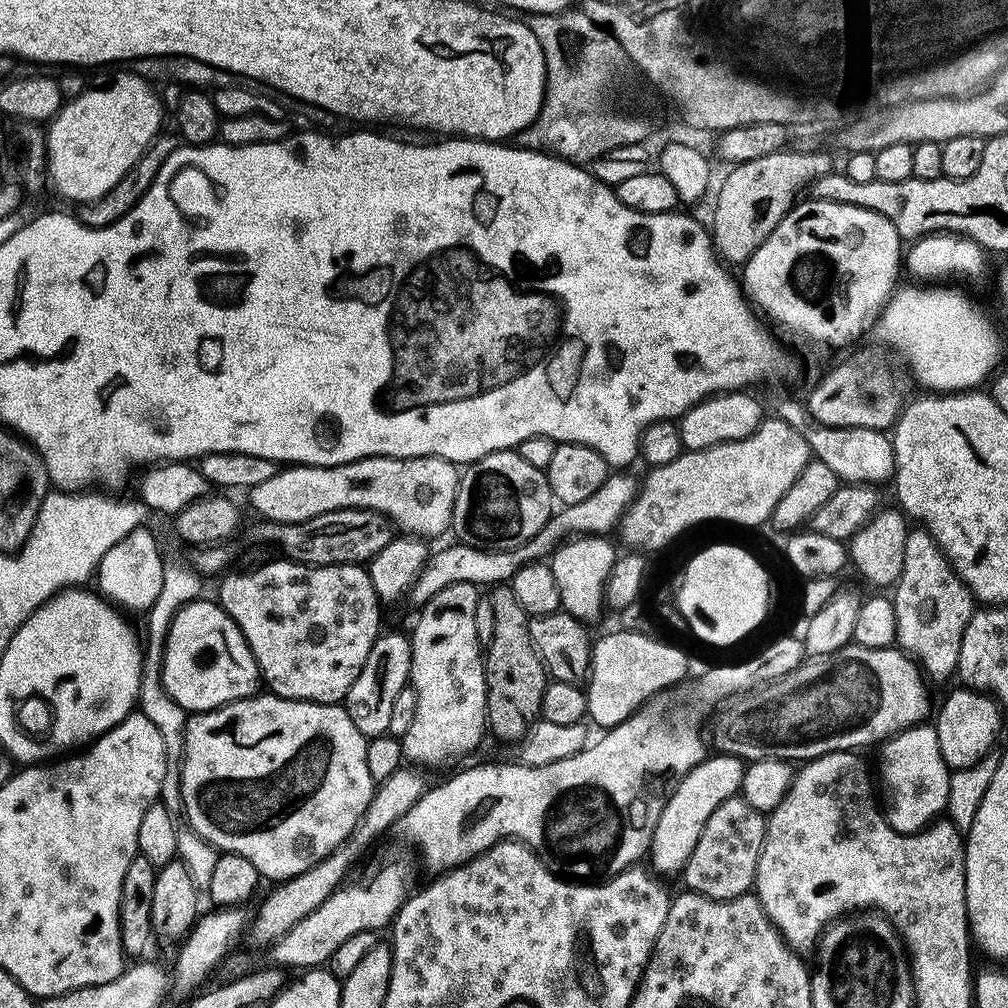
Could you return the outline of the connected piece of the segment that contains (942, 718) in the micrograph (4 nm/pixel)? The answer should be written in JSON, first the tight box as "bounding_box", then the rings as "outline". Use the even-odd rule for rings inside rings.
{"bounding_box":[934,686,1004,770],"outline":[[[963,686],[957,687],[957,692],[952,692],[944,700],[944,705],[939,708],[934,716],[934,727],[938,736],[938,747],[941,750],[942,758],[952,770],[972,767],[978,761],[986,758],[996,747],[996,739],[1000,736],[1000,727],[1004,724],[1004,716],[1001,705],[991,695],[977,692]]]}

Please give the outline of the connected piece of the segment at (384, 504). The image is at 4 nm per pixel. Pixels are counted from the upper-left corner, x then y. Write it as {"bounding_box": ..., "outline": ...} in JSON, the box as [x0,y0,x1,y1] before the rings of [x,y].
{"bounding_box":[250,456,460,538],"outline":[[[368,456],[349,464],[339,464],[333,468],[320,468],[316,464],[288,466],[274,478],[266,478],[250,489],[256,516],[274,522],[306,522],[306,518],[318,518],[318,514],[330,514],[343,508],[373,508],[387,516],[401,533],[421,538],[440,536],[452,526],[454,498],[458,494],[460,472],[451,460],[440,456]]]}

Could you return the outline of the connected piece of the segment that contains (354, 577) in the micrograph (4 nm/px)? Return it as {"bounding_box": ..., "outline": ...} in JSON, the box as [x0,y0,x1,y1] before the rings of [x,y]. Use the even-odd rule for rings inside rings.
{"bounding_box":[218,558,382,704],"outline":[[[287,558],[279,559],[269,559],[268,563],[248,571],[229,571],[219,581],[221,584],[218,603],[220,607],[226,610],[226,614],[230,614],[230,618],[234,618],[234,622],[242,630],[242,634],[254,654],[256,664],[260,668],[261,681],[266,685],[266,688],[268,684],[267,691],[271,695],[281,696],[287,700],[308,700],[312,704],[340,704],[345,694],[350,690],[350,686],[354,686],[354,678],[358,678],[362,666],[366,666],[366,658],[370,658],[370,646],[374,646],[374,642],[382,635],[382,627],[380,628],[382,605],[378,594],[374,590],[374,582],[370,582],[367,567],[358,564],[335,564],[334,566],[313,568],[311,564],[295,564],[293,560]]]}

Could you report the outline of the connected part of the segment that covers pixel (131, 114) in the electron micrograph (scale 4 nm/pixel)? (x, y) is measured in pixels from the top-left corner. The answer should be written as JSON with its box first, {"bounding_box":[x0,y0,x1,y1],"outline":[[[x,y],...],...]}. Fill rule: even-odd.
{"bounding_box":[47,72,166,206],"outline":[[[120,72],[109,84],[100,84],[97,88],[85,87],[84,93],[71,97],[47,125],[48,179],[51,187],[56,187],[62,199],[77,200],[80,206],[102,199],[140,161],[152,141],[161,135],[160,123],[164,116],[166,109],[160,103],[159,91],[132,72]]]}

